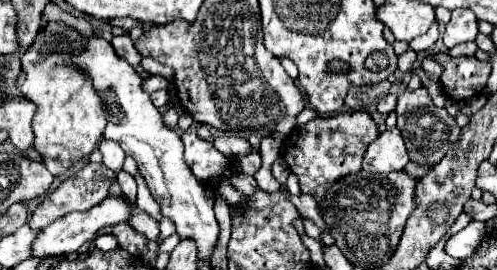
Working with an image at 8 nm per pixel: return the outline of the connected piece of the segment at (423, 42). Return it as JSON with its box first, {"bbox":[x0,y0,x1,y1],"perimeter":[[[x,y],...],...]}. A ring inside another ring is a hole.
{"bbox":[409,20,441,52],"perimeter":[[[435,20],[427,33],[416,37],[409,42],[409,47],[416,52],[429,49],[441,37],[438,26],[439,23]]]}

